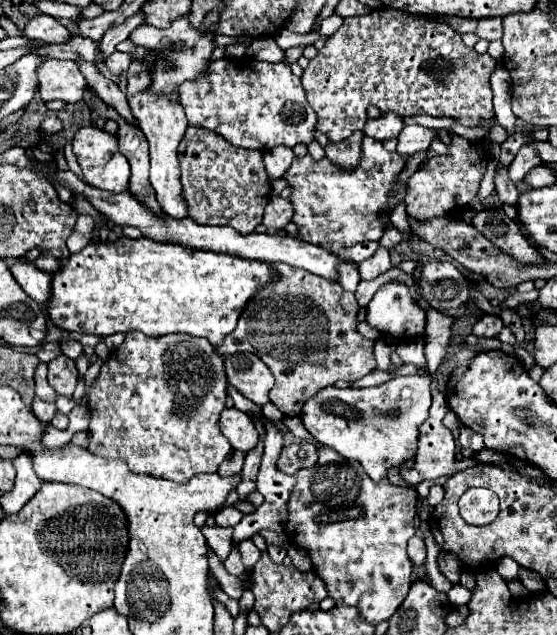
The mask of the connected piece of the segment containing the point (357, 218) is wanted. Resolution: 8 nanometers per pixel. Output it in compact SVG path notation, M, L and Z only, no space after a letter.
M371 137L363 139L361 159L353 169L345 169L327 157L315 161L309 153L305 157L295 157L283 179L291 187L289 201L293 205L297 239L321 245L333 255L339 255L341 249L361 241L379 241L389 225L391 211L405 199L407 183L397 179L405 169L407 159L407 155L389 153Z

